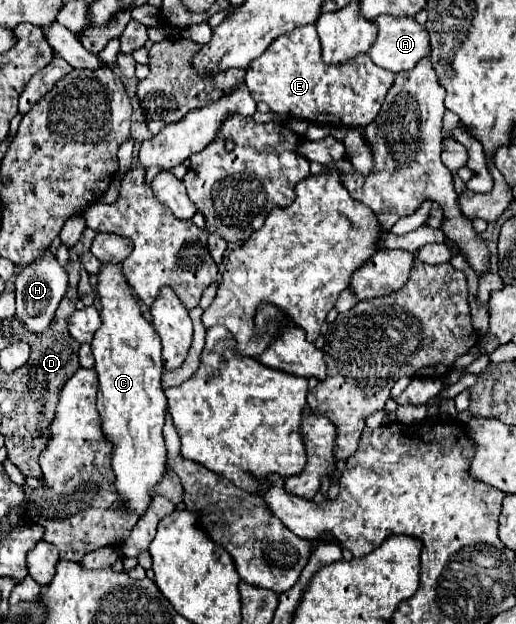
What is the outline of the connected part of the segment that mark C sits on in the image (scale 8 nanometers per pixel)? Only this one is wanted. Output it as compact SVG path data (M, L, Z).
M103 263L95 287L101 301L99 315L103 321L91 341L99 377L97 409L103 421L103 435L113 443L111 465L115 471L115 487L125 507L141 517L151 501L151 487L155 487L167 471L167 449L161 433L167 409L167 399L161 387L161 339L155 327L141 315L121 265Z

